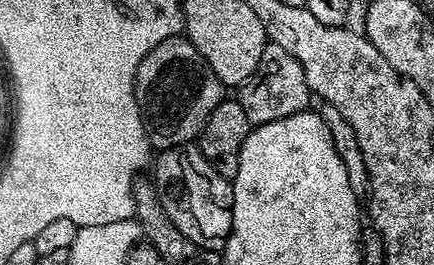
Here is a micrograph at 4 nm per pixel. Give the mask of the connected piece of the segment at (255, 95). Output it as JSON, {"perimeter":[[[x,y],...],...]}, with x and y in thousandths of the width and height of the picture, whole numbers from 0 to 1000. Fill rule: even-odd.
{"perimeter":[[[613,155],[606,211],[597,211],[597,242],[588,272],[551,332],[551,381],[560,423],[569,423],[569,453],[583,475],[604,475],[634,453],[652,453],[694,415],[714,411],[717,343],[707,317],[707,287],[698,287],[698,257],[671,196],[643,181],[643,166]]]}

